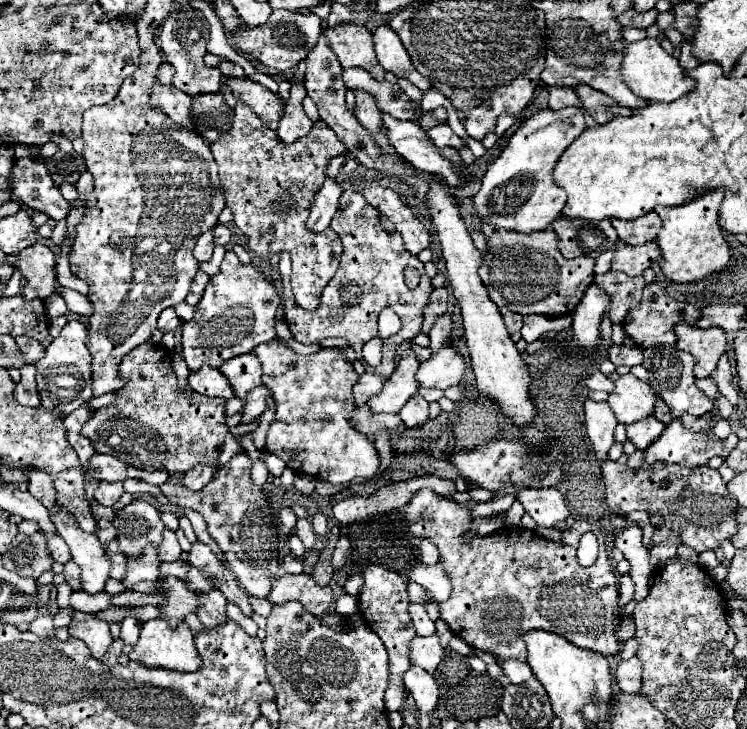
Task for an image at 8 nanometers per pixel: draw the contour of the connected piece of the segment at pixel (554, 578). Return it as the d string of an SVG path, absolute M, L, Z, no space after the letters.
M427 488L415 492L415 496L403 508L401 532L411 534L413 538L427 538L435 542L435 546L439 548L439 562L443 564L443 568L451 578L451 596L439 604L439 616L449 624L455 636L463 638L469 646L491 652L497 658L503 658L503 660L517 658L523 662L527 660L523 632L529 632L529 630L555 632L567 638L569 642L573 642L575 646L599 652L603 656L611 656L619 652L621 646L615 640L615 632L621 622L615 616L617 600L619 600L619 584L611 564L611 554L609 554L611 550L605 544L605 536L599 534L599 554L595 564L591 564L589 568L583 568L575 556L579 538L585 532L593 530L587 520L577 520L561 534L559 540L547 540L537 532L523 530L519 526L505 526L493 532L491 536L473 534L471 540L463 540L463 536L469 532L469 524L471 524L469 508L461 506L451 498L443 498Z

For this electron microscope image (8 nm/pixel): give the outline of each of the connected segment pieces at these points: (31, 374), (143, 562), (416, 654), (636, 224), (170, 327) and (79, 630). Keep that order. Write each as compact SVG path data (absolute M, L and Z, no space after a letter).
M25 364L21 370L21 382L15 386L15 402L23 406L39 406L39 392L35 386L35 366Z
M147 544L139 558L127 558L127 572L121 578L125 590L133 592L155 592L155 580L159 578L159 562L157 548Z
M431 634L427 638L415 636L411 640L411 652L409 652L411 666L425 668L429 674L433 675L443 656L445 656L445 648L439 644L437 634Z
M649 212L633 220L611 220L613 228L619 234L619 240L625 244L645 244L655 240L661 230L661 220L655 212Z
M169 308L169 310L165 310L165 312L159 316L159 320L157 320L157 330L163 332L163 334L165 334L165 332L173 332L179 324L181 324L181 320L177 318L175 310Z
M87 620L87 622L77 622L77 624L71 622L69 636L83 640L97 660L103 658L109 644L113 642L109 634L109 624L103 620Z

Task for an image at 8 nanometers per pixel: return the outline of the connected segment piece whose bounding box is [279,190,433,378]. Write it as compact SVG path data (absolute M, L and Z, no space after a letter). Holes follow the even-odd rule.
M345 190L343 196L339 198L339 208L331 220L331 228L337 232L337 236L343 240L343 256L341 256L341 266L331 280L329 288L323 290L323 300L317 310L307 312L301 310L295 301L295 297L290 287L291 259L287 252L281 253L279 261L279 271L283 284L283 308L284 320L297 342L303 344L317 344L321 338L345 338L349 340L351 348L361 352L363 344L369 342L371 338L377 338L377 316L383 308L391 308L397 312L397 316L403 322L401 332L395 336L389 336L383 340L383 358L379 366L369 366L365 364L367 372L373 372L381 378L389 378L391 372L395 370L395 352L397 348L413 340L421 332L421 310L427 304L429 294L433 292L429 284L429 276L425 274L423 262L417 260L417 256L411 256L403 248L403 238L389 238L389 234L381 228L379 224L379 212L365 202L363 194ZM407 266L413 266L421 274L421 282L415 290L409 290L405 286L403 270Z

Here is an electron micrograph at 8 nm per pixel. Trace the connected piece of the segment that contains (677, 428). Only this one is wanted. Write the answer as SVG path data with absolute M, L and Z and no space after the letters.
M673 420L663 434L643 450L645 456L641 468L647 468L655 462L681 464L687 468L705 466L709 458L719 456L721 450L723 442L713 436L713 430L693 432L687 430L679 420Z

